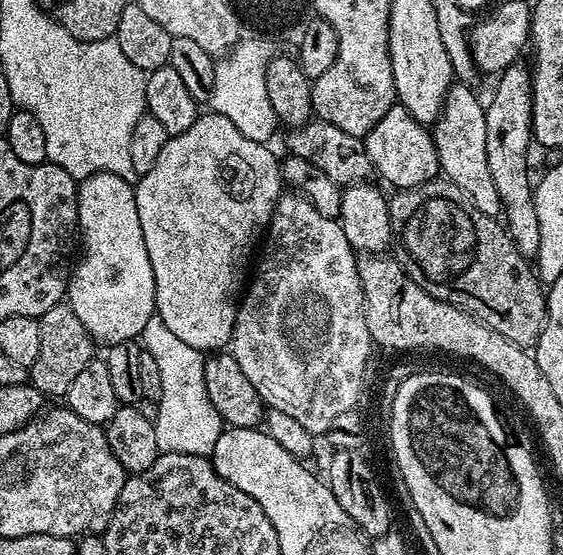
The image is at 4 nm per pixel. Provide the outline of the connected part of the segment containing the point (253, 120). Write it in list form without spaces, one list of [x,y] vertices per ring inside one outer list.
[[[246,39],[234,44],[229,52],[214,64],[214,84],[208,103],[219,115],[228,117],[244,137],[252,137],[252,141],[269,144],[274,135],[274,127],[279,126],[274,115],[272,101],[268,101],[268,89],[264,89],[266,66],[274,58],[276,51],[262,39]]]

